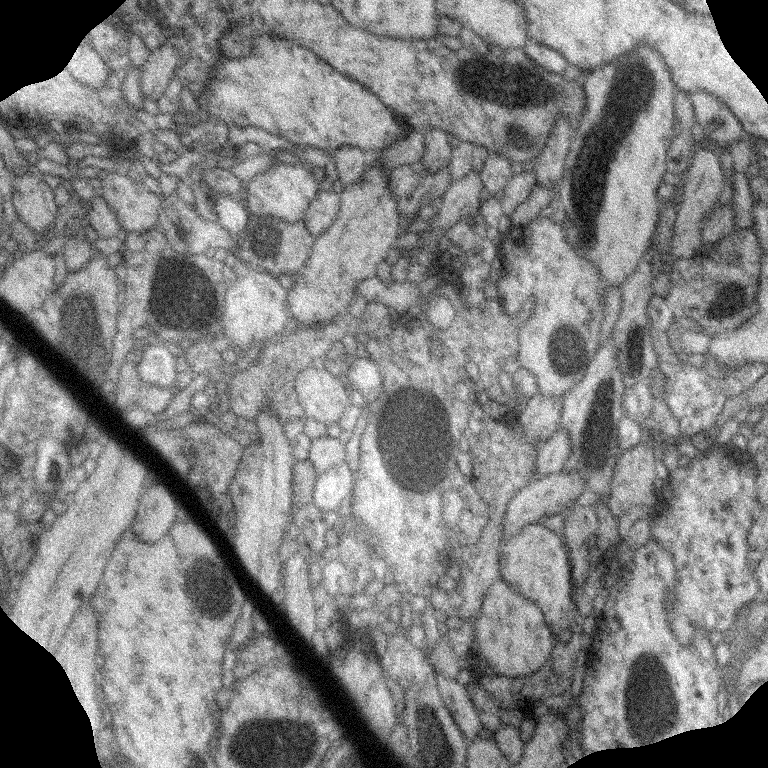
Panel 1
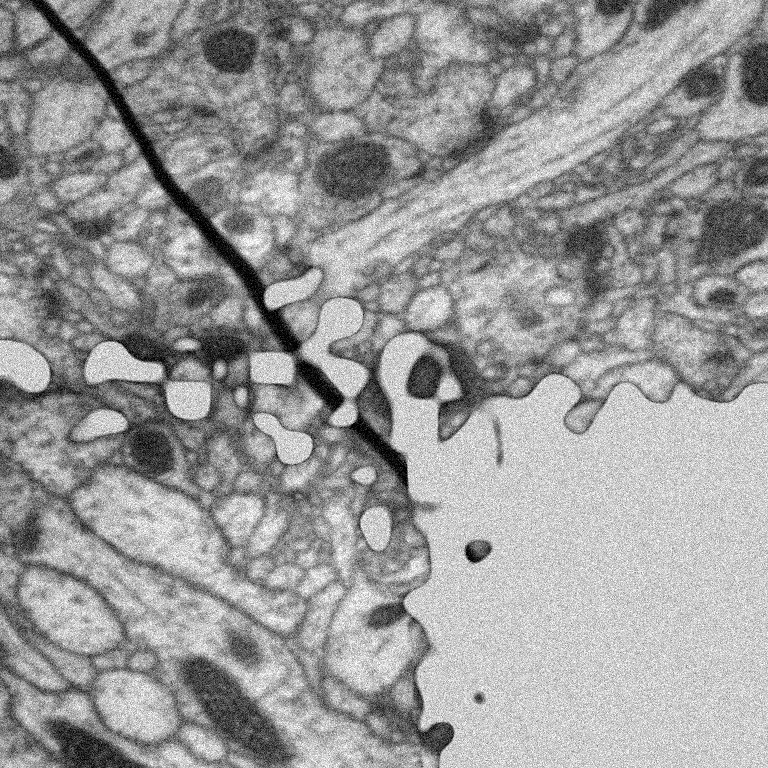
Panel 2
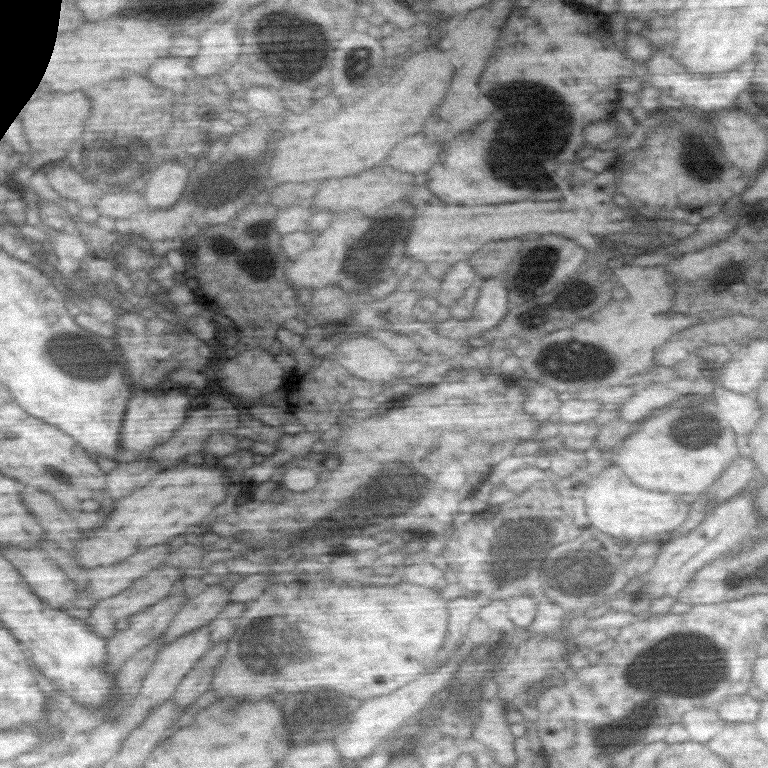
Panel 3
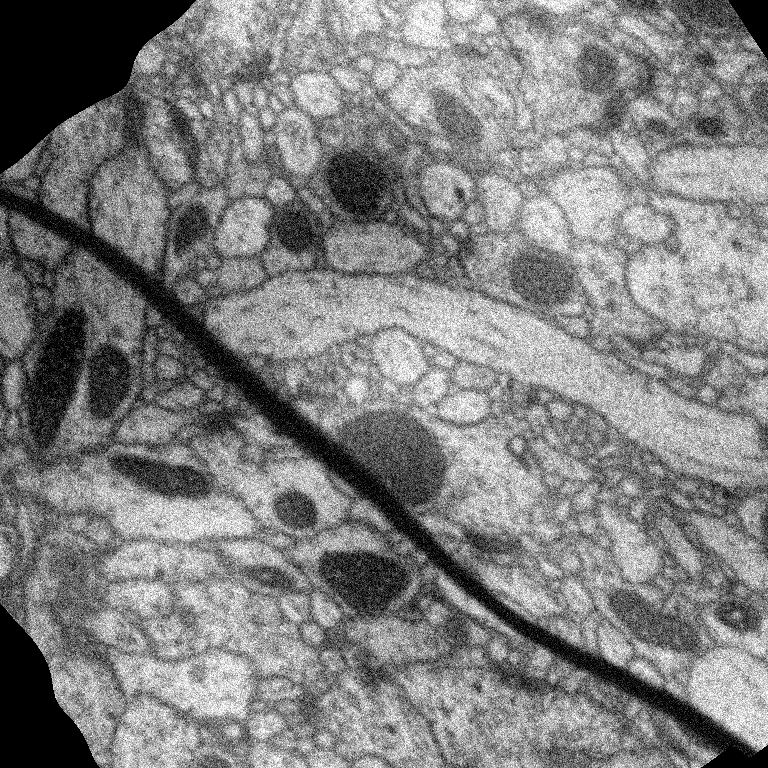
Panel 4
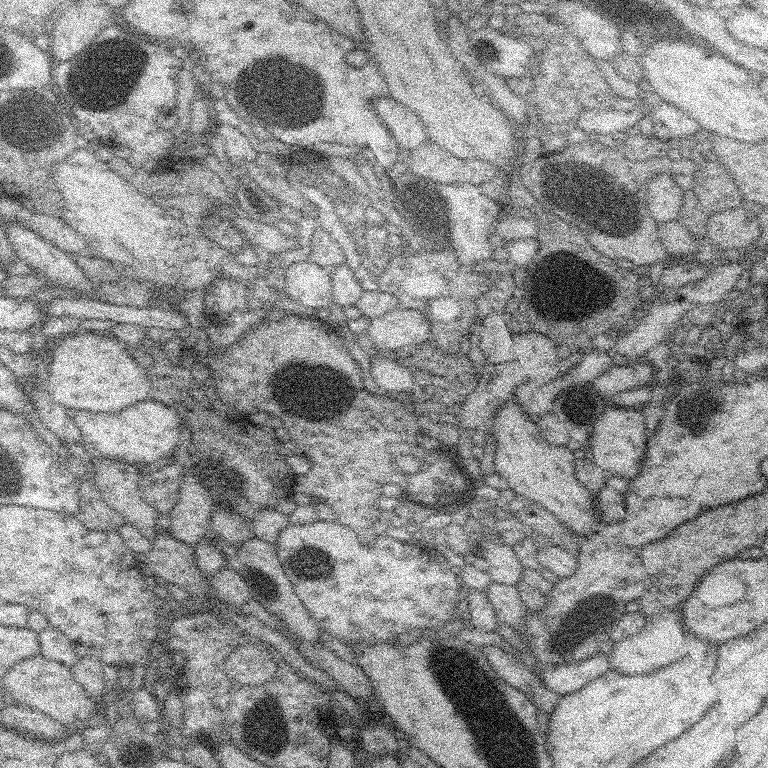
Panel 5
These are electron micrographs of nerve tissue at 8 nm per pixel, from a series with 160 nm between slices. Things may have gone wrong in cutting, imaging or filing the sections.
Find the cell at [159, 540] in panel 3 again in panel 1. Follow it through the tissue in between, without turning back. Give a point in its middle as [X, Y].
[354, 246]

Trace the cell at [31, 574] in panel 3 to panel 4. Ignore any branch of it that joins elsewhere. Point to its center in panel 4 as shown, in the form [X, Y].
[6, 323]

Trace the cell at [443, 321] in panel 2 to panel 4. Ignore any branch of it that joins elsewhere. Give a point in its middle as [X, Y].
[466, 407]

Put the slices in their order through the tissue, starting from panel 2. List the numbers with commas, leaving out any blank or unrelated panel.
2, 4, 1, 5, 3

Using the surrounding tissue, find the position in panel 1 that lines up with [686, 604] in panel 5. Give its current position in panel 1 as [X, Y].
[404, 31]

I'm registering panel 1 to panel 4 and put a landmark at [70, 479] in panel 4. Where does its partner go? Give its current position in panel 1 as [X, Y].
[614, 146]

